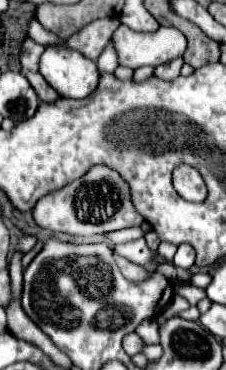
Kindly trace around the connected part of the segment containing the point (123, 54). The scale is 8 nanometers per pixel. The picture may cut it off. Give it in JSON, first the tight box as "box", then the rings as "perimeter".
{"box":[112,25,187,69],"perimeter":[[[120,25],[112,33],[112,45],[118,53],[118,65],[137,69],[136,59],[138,67],[158,67],[182,57],[187,40],[173,27],[160,27],[156,33],[138,33]]]}

